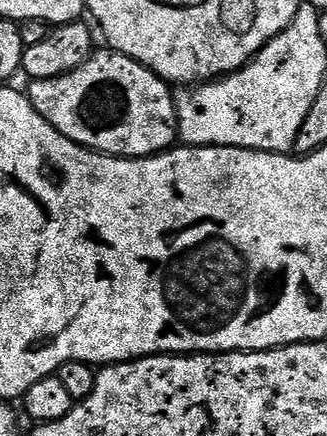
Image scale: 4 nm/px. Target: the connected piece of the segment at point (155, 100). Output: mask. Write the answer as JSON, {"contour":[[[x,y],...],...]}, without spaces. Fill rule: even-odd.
{"contour":[[[109,47],[99,48],[90,54],[90,58],[80,67],[76,67],[70,73],[60,75],[56,79],[40,79],[39,81],[30,81],[28,87],[28,96],[31,103],[36,107],[36,111],[40,111],[40,115],[44,115],[44,119],[48,119],[48,123],[52,123],[52,127],[56,127],[56,131],[60,131],[68,139],[72,139],[78,145],[84,145],[87,149],[94,150],[95,153],[105,153],[107,157],[152,157],[155,153],[165,153],[178,141],[178,120],[176,119],[176,107],[174,106],[174,93],[171,86],[163,81],[161,77],[156,76],[148,67],[144,67],[140,63],[133,61],[128,55],[119,53],[117,49]]]}

